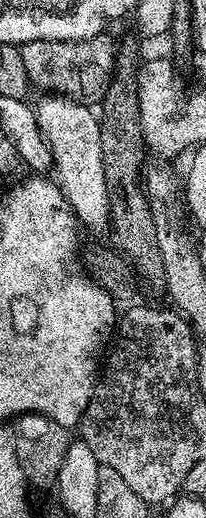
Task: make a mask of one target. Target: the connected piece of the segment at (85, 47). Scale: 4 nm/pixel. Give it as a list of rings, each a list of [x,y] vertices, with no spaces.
[[[103,32],[88,40],[32,40],[21,43],[24,72],[28,72],[31,87],[39,86],[42,92],[61,94],[73,102],[101,103],[115,70],[116,42]]]

